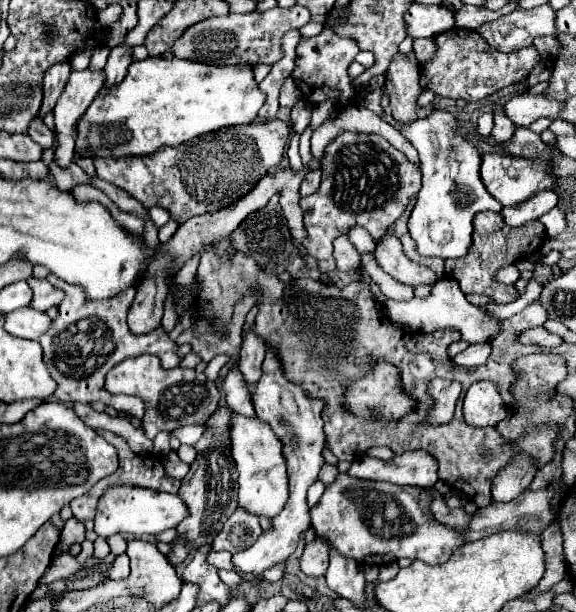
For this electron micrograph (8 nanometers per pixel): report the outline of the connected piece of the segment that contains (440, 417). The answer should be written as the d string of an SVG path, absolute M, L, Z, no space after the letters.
M436 378L436 380L432 380L428 390L434 396L434 406L432 406L428 420L436 422L436 424L448 422L450 416L454 416L454 406L460 396L460 384L452 382L452 380Z

